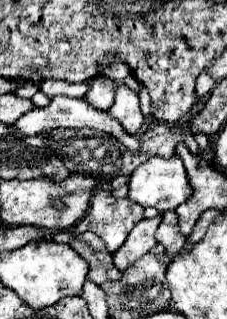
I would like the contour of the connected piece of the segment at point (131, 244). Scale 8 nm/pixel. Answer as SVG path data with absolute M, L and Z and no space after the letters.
M161 213L153 219L143 219L139 221L131 235L127 237L127 241L121 245L121 249L117 253L113 253L115 257L115 267L119 271L125 271L129 265L133 265L139 257L143 257L145 253L149 253L157 241L155 241L155 231L159 227L159 221L161 221Z

